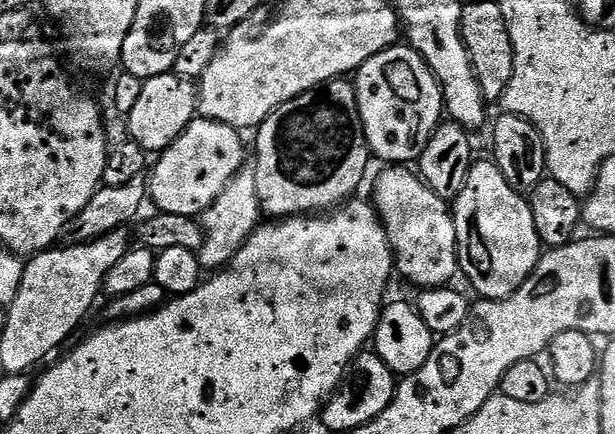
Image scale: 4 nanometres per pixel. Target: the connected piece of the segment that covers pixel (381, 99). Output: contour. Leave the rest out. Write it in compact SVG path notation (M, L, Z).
M396 44L365 60L354 71L357 106L365 140L383 164L415 164L425 152L433 132L445 118L443 87L423 55L410 44Z

